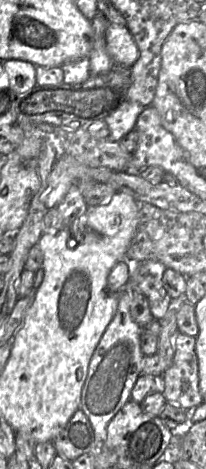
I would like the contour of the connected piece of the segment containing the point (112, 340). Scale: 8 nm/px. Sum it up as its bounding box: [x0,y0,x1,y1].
[79,290,145,450]

